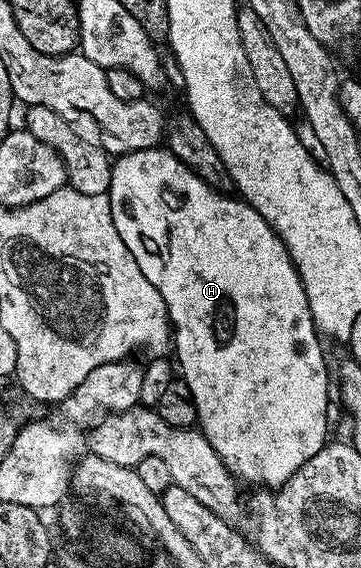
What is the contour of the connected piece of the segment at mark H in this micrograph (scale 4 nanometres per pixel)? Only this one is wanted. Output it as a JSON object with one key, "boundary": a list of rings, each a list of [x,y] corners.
{"boundary":[[[158,145],[158,146],[155,146],[155,147],[154,147],[154,148],[146,148],[146,149],[145,149],[145,150],[139,150],[139,151],[138,151],[138,152],[130,152],[130,153],[129,153],[129,154],[122,154],[122,155],[119,155],[119,157],[117,157],[117,158],[116,158],[116,159],[115,159],[115,161],[113,161],[113,163],[112,163],[112,179],[111,179],[111,180],[110,180],[110,188],[109,188],[109,189],[108,189],[108,193],[107,193],[107,195],[108,195],[108,199],[109,199],[109,200],[110,200],[110,212],[111,212],[111,213],[112,213],[112,215],[113,215],[113,216],[114,216],[114,228],[118,228],[118,236],[122,236],[122,244],[126,244],[126,248],[130,248],[130,256],[134,256],[134,257],[135,257],[135,258],[136,258],[136,259],[137,259],[137,260],[138,260],[138,268],[142,268],[142,276],[146,276],[146,280],[150,280],[150,281],[151,281],[151,282],[152,282],[152,283],[153,283],[153,284],[154,284],[154,288],[158,288],[158,289],[159,289],[159,290],[160,290],[160,295],[161,295],[161,296],[162,296],[162,300],[163,300],[163,301],[164,301],[164,303],[166,303],[166,305],[167,305],[167,306],[168,306],[168,321],[169,321],[169,323],[170,323],[170,326],[171,326],[171,329],[172,329],[172,330],[173,330],[173,331],[174,331],[174,350],[175,350],[175,346],[176,346],[176,358],[177,358],[177,359],[176,359],[176,358],[175,358],[175,361],[176,361],[176,362],[177,362],[177,363],[178,363],[178,370],[179,370],[179,373],[180,373],[180,370],[181,370],[181,372],[182,372],[182,373],[184,373],[184,374],[181,374],[181,375],[182,375],[182,380],[183,380],[183,382],[184,382],[184,383],[185,383],[185,384],[187,384],[187,385],[188,385],[188,387],[189,387],[189,388],[190,388],[190,392],[191,392],[191,393],[192,393],[192,399],[193,399],[193,400],[194,400],[194,404],[195,404],[195,405],[196,405],[196,420],[197,420],[197,423],[198,423],[198,429],[199,429],[199,431],[200,431],[200,433],[202,433],[202,434],[204,434],[204,435],[205,435],[205,436],[206,436],[206,440],[210,440],[210,448],[214,448],[214,452],[218,452],[218,456],[219,456],[219,457],[220,457],[220,458],[221,458],[221,459],[222,459],[222,460],[223,460],[223,461],[224,461],[224,466],[225,466],[225,468],[227,468],[227,469],[228,469],[228,471],[230,471],[230,473],[231,473],[231,474],[234,474],[234,475],[236,475],[236,477],[237,477],[237,479],[239,479],[239,481],[240,481],[240,482],[241,482],[241,483],[244,483],[244,482],[273,482],[273,483],[272,483],[272,484],[271,484],[271,485],[272,485],[272,486],[273,486],[273,487],[276,487],[276,488],[279,488],[279,487],[281,487],[281,486],[283,486],[283,485],[284,485],[284,482],[285,482],[285,481],[286,481],[286,480],[290,480],[290,476],[291,476],[291,475],[292,475],[292,474],[293,474],[293,473],[294,473],[294,472],[298,472],[298,468],[302,468],[302,464],[306,464],[306,460],[310,460],[310,459],[311,459],[311,458],[313,458],[313,456],[315,456],[315,455],[316,455],[316,453],[318,453],[318,452],[319,452],[319,451],[320,451],[320,449],[322,449],[322,448],[323,448],[323,447],[324,447],[324,445],[326,445],[326,443],[327,443],[327,442],[328,442],[328,441],[329,441],[329,438],[330,438],[330,435],[328,435],[328,362],[327,362],[327,360],[326,360],[326,359],[324,359],[324,350],[323,350],[323,348],[322,348],[322,347],[320,347],[320,341],[322,341],[322,338],[321,338],[321,335],[320,335],[320,334],[319,334],[319,333],[318,333],[318,331],[317,331],[317,329],[316,329],[316,325],[315,325],[315,324],[314,324],[314,320],[313,320],[313,319],[312,319],[312,313],[311,313],[311,312],[310,312],[310,304],[309,304],[309,303],[308,303],[308,297],[307,297],[307,296],[306,296],[306,292],[305,292],[305,291],[304,291],[304,285],[303,285],[303,284],[302,284],[302,280],[301,280],[301,279],[300,279],[300,273],[298,273],[298,272],[297,272],[297,270],[296,270],[296,265],[295,265],[295,264],[293,264],[293,262],[292,262],[292,257],[291,257],[291,256],[290,256],[290,255],[289,255],[289,254],[288,254],[288,250],[287,250],[287,249],[286,249],[286,248],[285,248],[285,247],[284,247],[284,241],[283,241],[283,240],[281,240],[281,238],[279,238],[279,237],[278,237],[278,236],[277,236],[277,234],[276,234],[276,232],[275,232],[275,230],[273,230],[273,229],[272,229],[272,226],[271,226],[271,224],[270,224],[270,223],[268,223],[268,221],[266,221],[266,220],[265,220],[265,219],[264,219],[264,217],[262,217],[262,216],[261,216],[261,214],[260,214],[260,213],[258,213],[258,211],[257,211],[257,210],[256,210],[256,209],[255,209],[255,208],[254,208],[254,207],[253,207],[253,206],[251,206],[251,205],[250,205],[250,203],[248,203],[248,202],[245,202],[245,201],[243,201],[243,200],[241,200],[241,199],[240,199],[240,198],[239,198],[239,197],[236,197],[236,196],[233,196],[233,198],[231,198],[231,196],[230,196],[230,195],[228,195],[228,194],[224,194],[224,193],[228,193],[228,192],[221,192],[221,191],[220,191],[220,190],[219,190],[219,189],[217,189],[217,187],[215,187],[215,186],[213,186],[213,185],[212,185],[212,183],[210,183],[210,182],[208,182],[208,181],[206,181],[206,180],[205,180],[205,179],[204,179],[204,178],[201,178],[201,177],[200,177],[200,175],[199,175],[199,174],[197,174],[197,173],[196,173],[196,171],[195,171],[195,170],[191,170],[191,168],[189,168],[189,167],[188,167],[188,165],[186,165],[186,164],[185,164],[185,162],[184,162],[184,161],[182,161],[182,159],[180,159],[180,158],[179,158],[179,157],[178,157],[178,156],[174,156],[174,155],[173,155],[173,154],[172,154],[172,151],[171,151],[171,150],[169,150],[169,149],[167,149],[167,148],[165,148],[165,147],[164,147],[164,146],[163,146],[163,145]]]}

